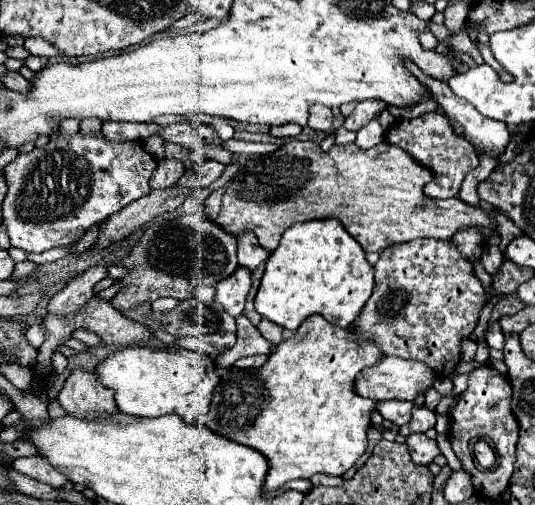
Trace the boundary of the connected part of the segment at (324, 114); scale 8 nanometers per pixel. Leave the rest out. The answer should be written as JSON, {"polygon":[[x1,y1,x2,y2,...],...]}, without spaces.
{"polygon":[[314,104,308,112,308,126,312,130,322,130,322,132,330,132,332,130,332,112,326,106]]}

